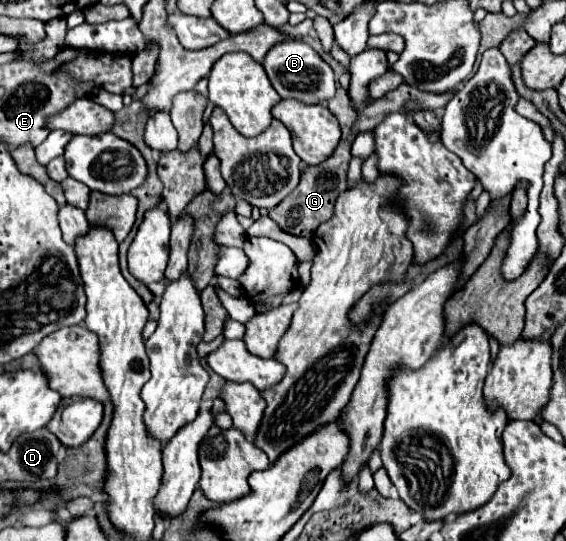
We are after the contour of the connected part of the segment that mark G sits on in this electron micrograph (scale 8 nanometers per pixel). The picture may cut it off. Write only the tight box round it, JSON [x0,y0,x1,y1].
[269,141,351,239]

